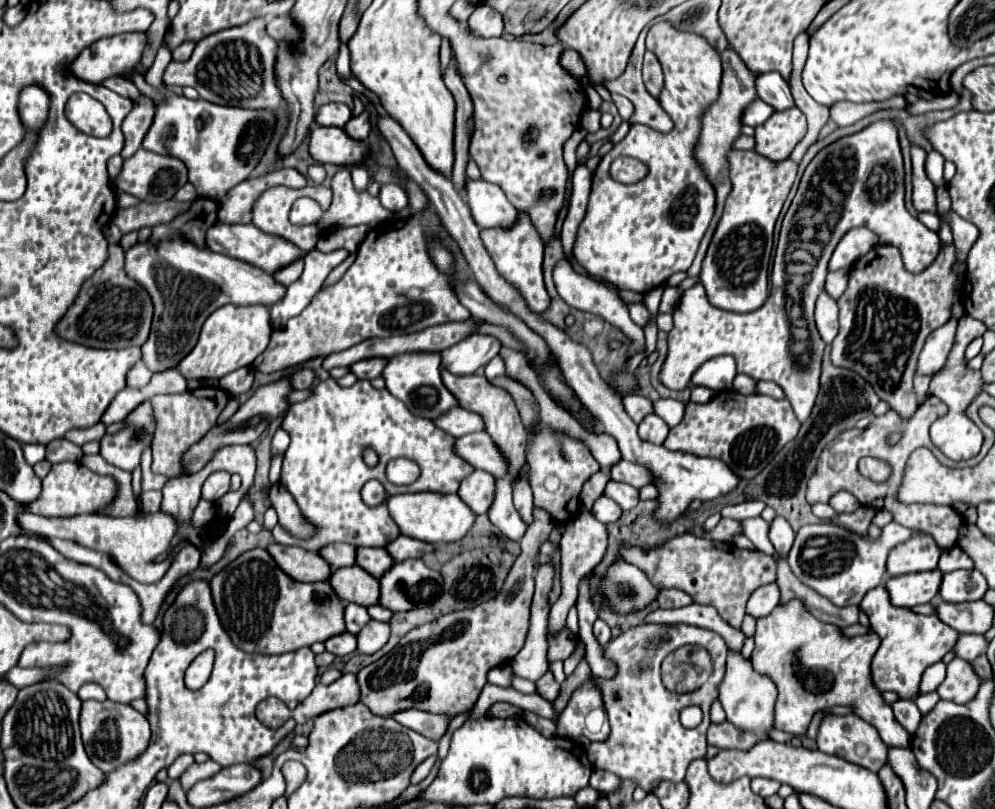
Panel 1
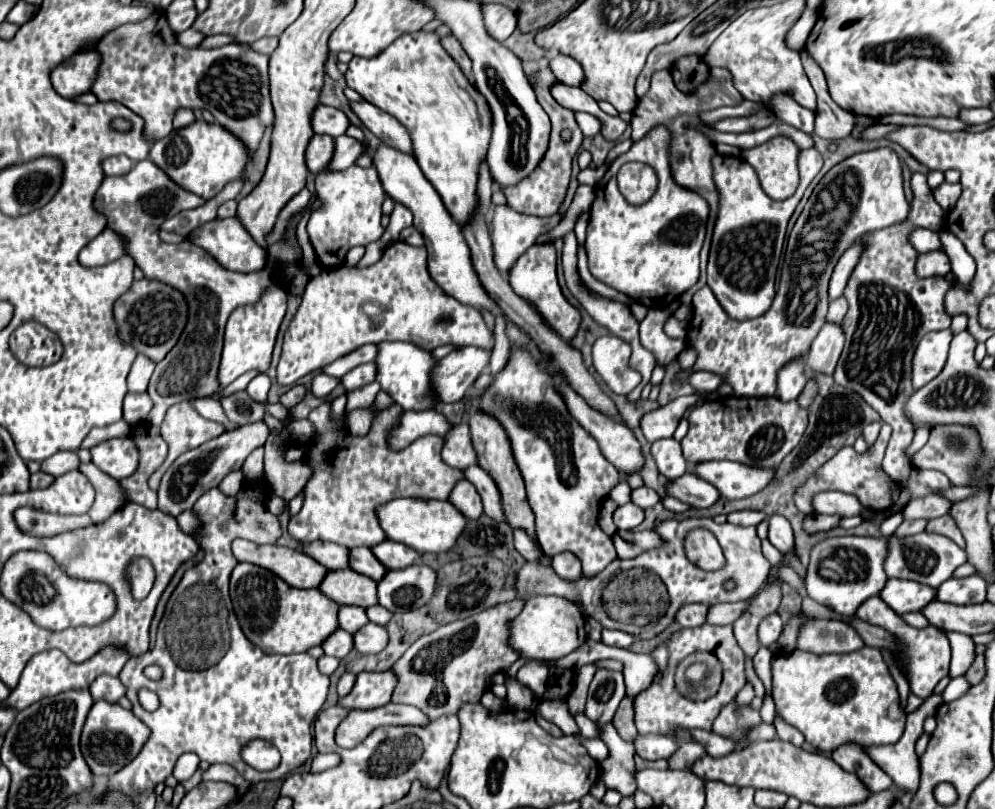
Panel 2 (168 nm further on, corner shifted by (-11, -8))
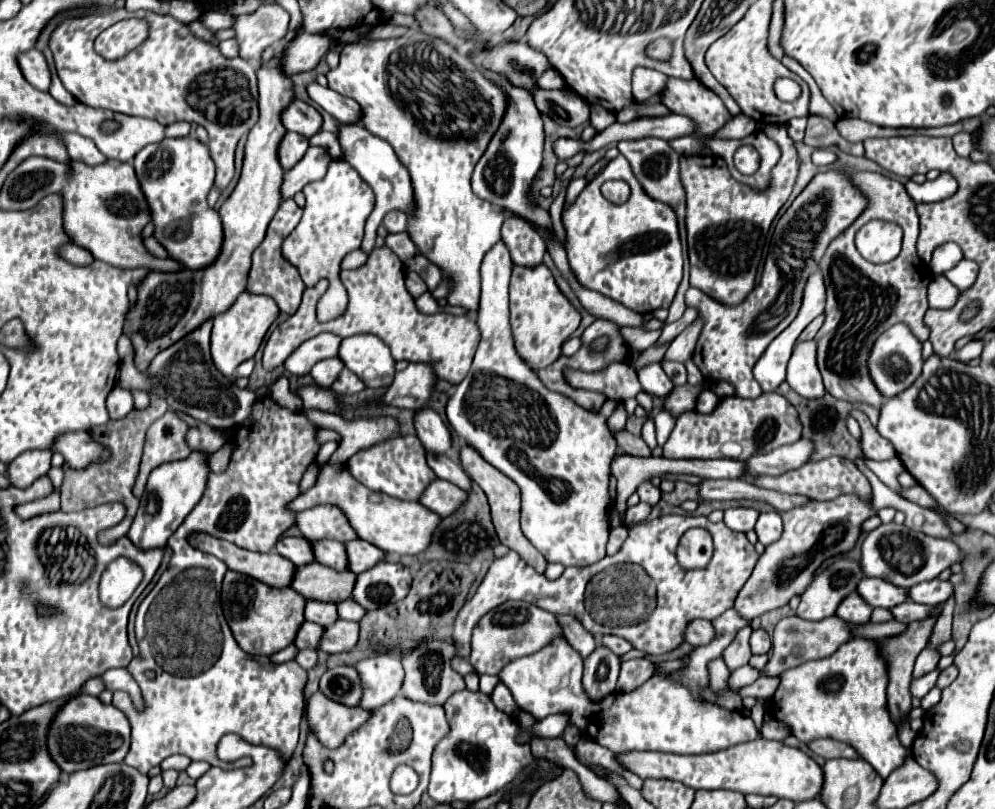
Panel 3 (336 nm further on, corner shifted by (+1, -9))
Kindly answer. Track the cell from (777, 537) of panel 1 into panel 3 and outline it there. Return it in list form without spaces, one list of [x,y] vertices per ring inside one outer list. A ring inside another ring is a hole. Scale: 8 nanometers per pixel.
[[[774,510],[762,512],[762,514],[758,516],[758,522],[756,522],[754,530],[756,530],[756,534],[758,534],[758,540],[760,540],[764,546],[776,542],[776,540],[780,538],[780,534],[782,534],[782,518],[780,518],[780,514],[774,512]]]

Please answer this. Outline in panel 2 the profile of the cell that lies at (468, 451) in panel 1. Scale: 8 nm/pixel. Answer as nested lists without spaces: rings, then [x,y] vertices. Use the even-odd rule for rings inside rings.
[[[466,423],[456,425],[444,439],[444,449],[442,449],[442,459],[450,465],[456,467],[460,471],[464,471],[466,467],[478,465],[476,463],[476,449],[472,447],[472,439],[470,439],[470,431]]]

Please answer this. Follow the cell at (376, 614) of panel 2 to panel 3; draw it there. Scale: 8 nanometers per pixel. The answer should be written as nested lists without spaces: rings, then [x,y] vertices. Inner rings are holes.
[[[348,598],[348,600],[344,600],[344,602],[336,604],[336,606],[338,606],[338,616],[340,616],[342,620],[358,622],[358,620],[366,614],[366,610],[360,608],[360,604],[356,604],[352,598]]]

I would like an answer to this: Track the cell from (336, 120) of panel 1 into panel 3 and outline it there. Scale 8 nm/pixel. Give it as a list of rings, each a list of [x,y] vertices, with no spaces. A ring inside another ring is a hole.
[[[292,100],[280,114],[280,120],[284,122],[286,130],[298,132],[306,138],[314,136],[322,126],[322,116],[316,112],[316,108],[302,100]]]

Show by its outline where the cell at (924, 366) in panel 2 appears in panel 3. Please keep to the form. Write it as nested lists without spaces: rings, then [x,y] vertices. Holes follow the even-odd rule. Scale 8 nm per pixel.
[[[894,324],[888,332],[882,332],[876,338],[876,344],[872,344],[872,352],[868,356],[868,372],[884,398],[892,398],[914,384],[922,372],[922,344],[914,338],[906,324]]]

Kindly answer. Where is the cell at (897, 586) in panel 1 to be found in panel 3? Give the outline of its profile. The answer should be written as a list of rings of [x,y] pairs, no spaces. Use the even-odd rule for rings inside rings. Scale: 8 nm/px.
[[[864,576],[864,580],[860,580],[860,586],[856,590],[872,608],[888,608],[890,610],[908,598],[904,588],[896,588],[894,584],[888,584],[886,580],[880,580],[880,578]]]

